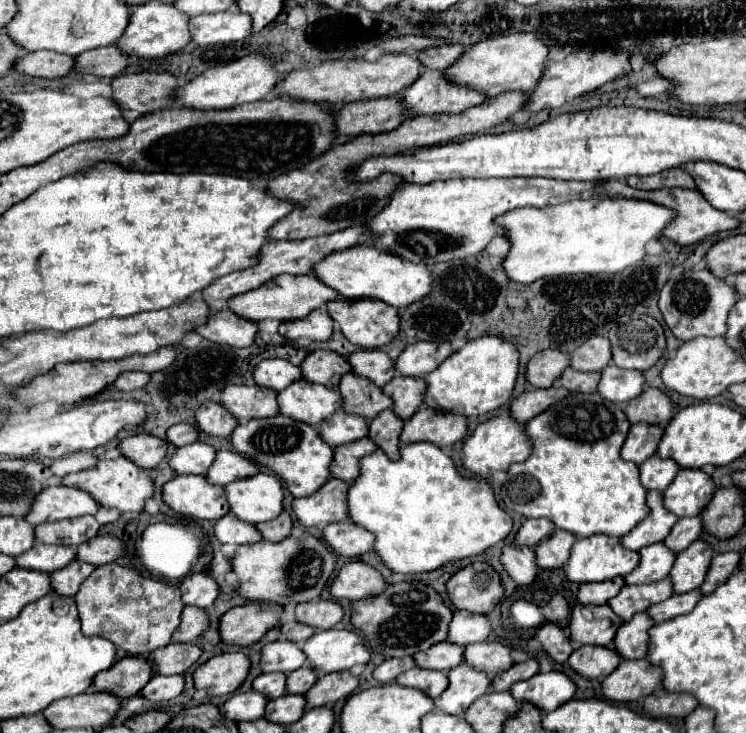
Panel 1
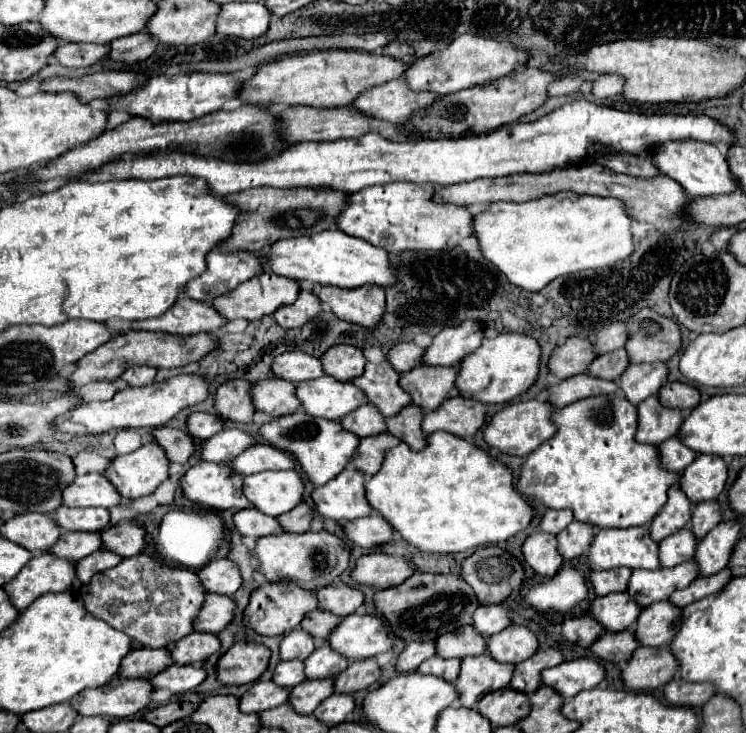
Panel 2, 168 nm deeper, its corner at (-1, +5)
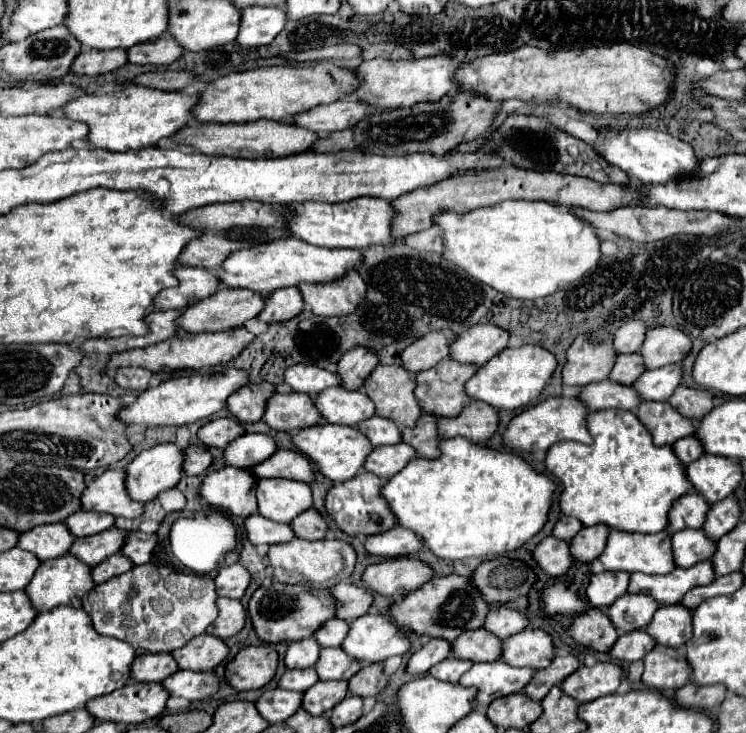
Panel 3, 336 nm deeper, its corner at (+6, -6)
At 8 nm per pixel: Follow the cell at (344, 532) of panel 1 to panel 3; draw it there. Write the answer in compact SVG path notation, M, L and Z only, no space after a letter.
M391 527L383 533L365 537L363 547L369 555L391 559L403 557L411 551L419 551L423 549L423 543L419 543L419 537L413 531L403 531L403 527Z

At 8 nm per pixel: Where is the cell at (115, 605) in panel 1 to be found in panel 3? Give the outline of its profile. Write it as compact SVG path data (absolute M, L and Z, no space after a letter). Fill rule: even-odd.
M147 563L133 567L103 585L95 585L93 591L83 597L83 609L91 617L97 633L125 641L147 653L171 653L175 647L183 647L193 637L205 633L215 621L215 599L217 593L211 577ZM161 643L175 643L175 647Z

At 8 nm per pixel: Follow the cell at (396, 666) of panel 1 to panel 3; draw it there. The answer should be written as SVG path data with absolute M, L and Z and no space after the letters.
M431 639L427 641L419 651L415 651L411 657L409 657L409 663L405 667L405 671L409 675L425 675L433 665L441 663L443 659L447 659L451 653L451 645L449 641L443 641L443 639Z

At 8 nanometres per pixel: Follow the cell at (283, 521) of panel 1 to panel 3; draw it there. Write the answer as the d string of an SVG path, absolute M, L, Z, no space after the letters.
M303 511L301 515L297 515L291 521L291 529L295 531L295 537L299 539L307 539L307 541L315 541L315 539L323 539L325 531L327 531L327 521L315 511Z

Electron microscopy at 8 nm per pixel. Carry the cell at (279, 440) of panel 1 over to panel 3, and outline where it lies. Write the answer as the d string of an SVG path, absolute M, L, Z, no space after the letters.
M329 423L299 429L291 435L291 441L295 449L315 465L317 473L321 473L325 479L333 483L343 483L355 477L363 469L365 457L373 451L373 445L369 443L369 439L363 433L355 431L355 427L339 427L339 425L329 425Z

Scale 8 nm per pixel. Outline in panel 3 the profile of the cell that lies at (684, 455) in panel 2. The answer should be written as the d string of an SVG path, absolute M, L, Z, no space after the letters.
M683 437L673 445L673 451L677 455L677 459L681 461L683 467L687 467L689 463L697 461L703 453L703 449L699 447L699 441L695 437Z

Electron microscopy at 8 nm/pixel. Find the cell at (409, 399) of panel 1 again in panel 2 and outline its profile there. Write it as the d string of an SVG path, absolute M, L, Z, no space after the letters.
M420 364L414 370L402 374L400 386L412 394L414 404L420 404L424 412L430 412L450 396L458 372L458 366Z

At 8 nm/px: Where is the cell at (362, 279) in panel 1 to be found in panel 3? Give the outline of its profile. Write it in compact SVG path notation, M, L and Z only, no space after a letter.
M287 237L273 243L263 243L243 251L235 251L231 257L225 259L223 267L217 271L217 277L227 287L271 293L283 287L297 287L299 283L333 283L343 279L349 271L357 271L361 265L363 265L361 251L323 249L311 243L303 243L303 239Z

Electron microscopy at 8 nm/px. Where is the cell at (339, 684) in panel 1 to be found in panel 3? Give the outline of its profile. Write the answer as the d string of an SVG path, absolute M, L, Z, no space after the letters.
M375 663L375 665L365 665L361 667L349 681L349 693L357 695L357 697L371 697L377 695L385 689L387 679L383 677L383 665Z

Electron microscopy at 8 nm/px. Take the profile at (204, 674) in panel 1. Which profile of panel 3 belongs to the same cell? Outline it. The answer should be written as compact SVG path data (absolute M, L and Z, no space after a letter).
M245 647L225 665L225 679L237 691L261 689L267 685L277 669L277 653L275 649L261 647Z

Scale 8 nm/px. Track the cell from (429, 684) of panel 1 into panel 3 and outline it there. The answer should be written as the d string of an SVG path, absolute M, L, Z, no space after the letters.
M449 657L447 661L443 661L443 663L435 665L435 667L431 667L431 669L429 669L429 675L433 675L433 677L439 679L439 681L457 683L459 677L461 677L467 669L471 669L471 665L473 665L471 661L461 661L461 659Z

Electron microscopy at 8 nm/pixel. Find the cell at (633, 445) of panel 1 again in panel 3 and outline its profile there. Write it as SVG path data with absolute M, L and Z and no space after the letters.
M643 401L637 409L637 417L651 431L653 443L657 447L673 445L677 439L687 437L695 431L691 419L675 413L669 403Z

